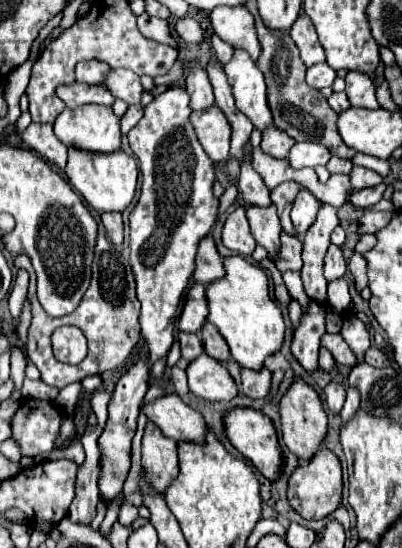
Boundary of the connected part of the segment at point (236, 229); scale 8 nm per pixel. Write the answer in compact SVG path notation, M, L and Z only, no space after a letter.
M236 208L222 230L222 242L228 250L240 254L240 256L250 256L256 248L256 240L250 234L250 226L248 226L248 218L246 218L246 210L244 208Z

